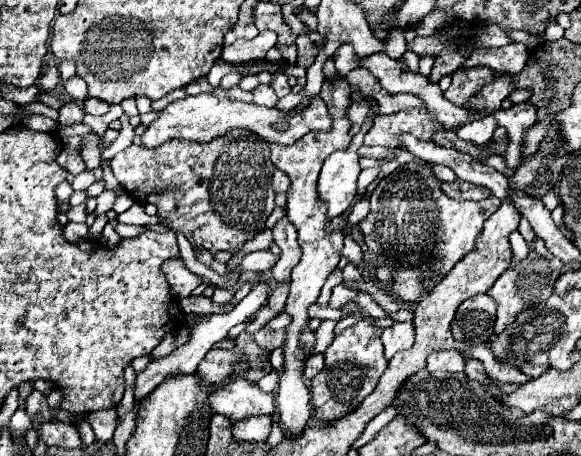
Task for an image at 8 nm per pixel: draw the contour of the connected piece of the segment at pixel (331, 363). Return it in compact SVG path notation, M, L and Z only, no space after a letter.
M346 302L342 308L348 316L362 314L364 318L356 322L354 326L346 328L342 334L338 334L332 344L324 352L324 368L310 380L310 392L312 392L312 404L316 408L316 414L320 420L330 422L336 420L350 410L354 410L376 386L378 378L384 374L388 360L384 358L384 346L380 340L382 328L374 324L374 318L366 314L356 302Z

